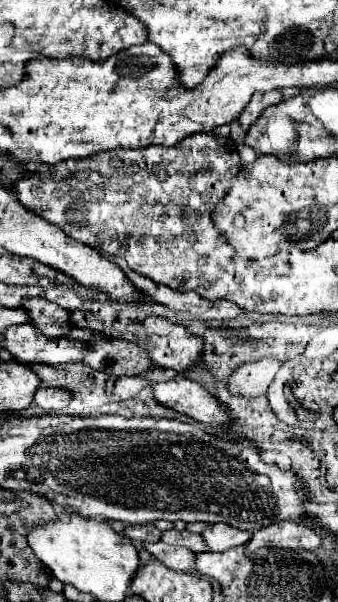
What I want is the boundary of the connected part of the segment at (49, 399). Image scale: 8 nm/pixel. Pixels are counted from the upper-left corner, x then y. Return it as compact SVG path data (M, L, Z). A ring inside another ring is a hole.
M39 387L35 393L35 403L45 409L53 409L57 403L67 403L73 399L73 393L63 387Z

